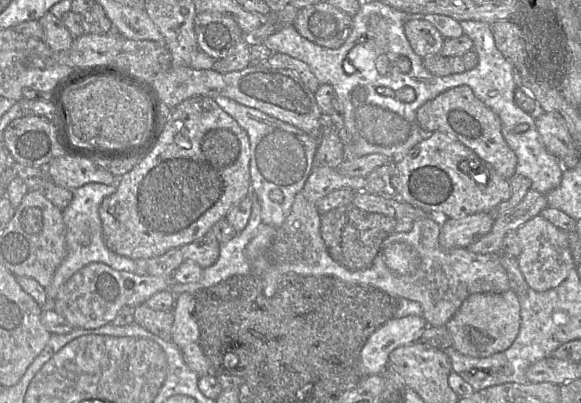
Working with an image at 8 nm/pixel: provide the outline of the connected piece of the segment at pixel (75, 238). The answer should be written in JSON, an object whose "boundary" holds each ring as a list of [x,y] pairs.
{"boundary":[[[115,177],[115,182],[111,185],[87,183],[73,191],[71,203],[63,210],[63,220],[66,225],[67,254],[56,269],[50,285],[45,287],[47,299],[46,303],[41,306],[44,311],[54,308],[55,299],[62,285],[74,273],[90,263],[101,262],[115,270],[134,273],[135,260],[118,255],[106,246],[99,215],[99,207],[102,201],[116,191],[119,186],[119,179]]]}

